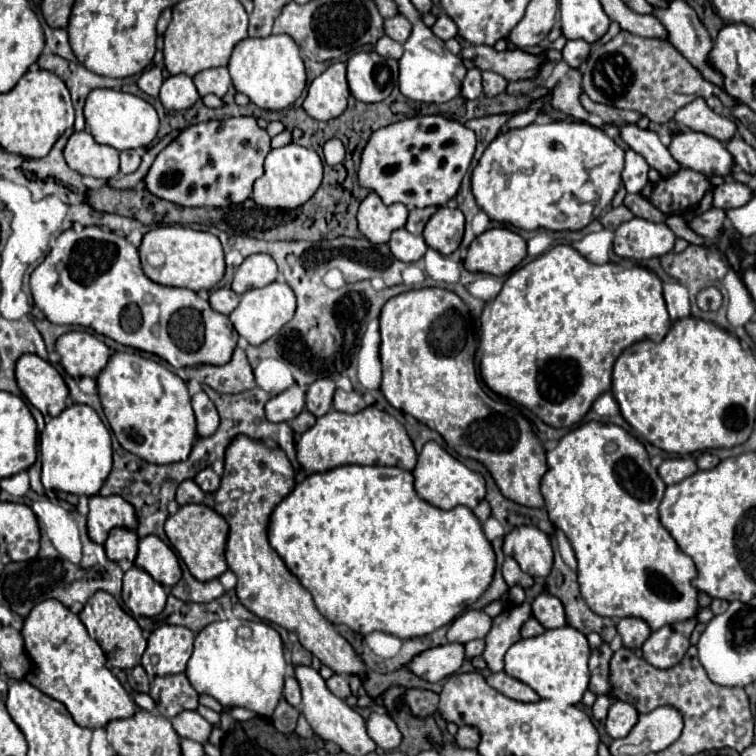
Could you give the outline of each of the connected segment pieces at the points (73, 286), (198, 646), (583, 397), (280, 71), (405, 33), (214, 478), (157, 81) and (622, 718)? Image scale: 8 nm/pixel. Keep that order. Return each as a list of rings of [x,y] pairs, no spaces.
[[[72,227],[62,231],[46,259],[30,275],[30,291],[34,305],[56,325],[82,325],[98,335],[106,335],[122,345],[138,351],[154,353],[172,367],[224,365],[230,361],[238,341],[230,319],[216,313],[208,301],[200,299],[190,289],[166,287],[150,281],[140,269],[138,249],[124,237],[102,227]]]
[[[226,619],[226,621],[214,621],[212,625],[204,627],[194,641],[194,653],[186,667],[186,677],[190,679],[192,687],[198,693],[206,693],[214,697],[220,705],[228,707],[244,707],[254,711],[260,717],[270,717],[274,713],[274,707],[282,699],[284,689],[284,673],[286,673],[286,661],[282,655],[282,639],[276,629],[272,629],[268,623],[262,621],[242,621],[242,619]]]
[[[556,245],[552,247],[548,253],[544,253],[542,257],[518,267],[516,271],[512,271],[508,275],[508,279],[504,281],[502,291],[498,293],[496,299],[488,301],[484,311],[482,311],[480,321],[480,338],[479,345],[474,357],[474,364],[476,369],[480,369],[480,375],[484,379],[484,383],[498,395],[516,401],[522,407],[528,407],[534,415],[538,415],[546,425],[550,427],[572,427],[578,421],[582,421],[582,417],[588,413],[588,409],[592,407],[594,399],[602,393],[606,393],[612,385],[612,365],[618,359],[618,355],[632,343],[638,343],[642,339],[650,339],[650,341],[662,341],[670,329],[670,317],[666,311],[666,303],[663,297],[663,282],[658,275],[645,266],[637,265],[634,269],[626,269],[623,267],[622,259],[614,261],[610,249],[610,259],[608,263],[600,263],[594,265],[590,261],[586,261],[574,247],[570,245]]]
[[[268,35],[264,39],[244,39],[234,47],[230,65],[228,65],[232,85],[238,93],[244,93],[256,107],[280,111],[302,95],[306,89],[306,69],[300,57],[298,45],[288,35]]]
[[[396,15],[384,21],[384,29],[388,37],[392,37],[398,43],[404,43],[412,33],[412,23],[404,15]]]
[[[212,467],[202,469],[202,471],[194,477],[194,481],[196,481],[196,483],[198,483],[198,487],[200,487],[202,491],[206,491],[206,493],[216,491],[216,489],[218,489],[218,485],[220,485],[220,477],[212,471]]]
[[[154,65],[154,67],[148,67],[148,69],[140,75],[140,79],[138,79],[138,87],[140,87],[144,93],[148,93],[148,95],[158,97],[158,91],[160,91],[162,81],[164,81],[162,69]]]
[[[614,701],[610,705],[604,727],[606,727],[606,733],[616,739],[616,737],[626,737],[630,733],[630,729],[636,725],[636,721],[638,721],[638,713],[632,705],[628,705],[624,701]]]

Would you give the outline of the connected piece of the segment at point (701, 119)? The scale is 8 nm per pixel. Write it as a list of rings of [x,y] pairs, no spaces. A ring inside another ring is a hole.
[[[696,97],[696,101],[688,103],[686,107],[678,109],[674,119],[678,121],[678,125],[682,127],[688,127],[692,131],[700,131],[700,133],[706,133],[722,143],[730,141],[736,133],[736,125],[732,119],[724,117],[724,115],[718,115],[714,113],[706,101],[702,97]]]

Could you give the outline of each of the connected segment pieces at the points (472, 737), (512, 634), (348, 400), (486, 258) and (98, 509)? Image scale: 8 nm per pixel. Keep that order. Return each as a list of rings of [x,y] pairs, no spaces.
[[[464,725],[458,729],[456,733],[456,745],[458,747],[466,747],[466,749],[476,749],[480,743],[480,731],[476,727]]]
[[[528,603],[510,607],[502,611],[498,617],[494,617],[492,629],[486,635],[486,649],[482,655],[492,673],[504,669],[504,653],[520,639],[520,627],[528,617],[530,617]]]
[[[336,389],[332,405],[334,405],[336,411],[342,411],[342,413],[358,413],[366,407],[366,403],[362,399],[362,393],[358,393],[358,391],[346,393],[342,389]]]
[[[494,227],[472,241],[464,259],[464,267],[468,271],[502,277],[508,275],[524,257],[526,241],[506,227]]]
[[[120,495],[90,497],[88,535],[94,543],[104,543],[110,529],[114,529],[114,527],[136,529],[136,525],[138,525],[136,511]]]

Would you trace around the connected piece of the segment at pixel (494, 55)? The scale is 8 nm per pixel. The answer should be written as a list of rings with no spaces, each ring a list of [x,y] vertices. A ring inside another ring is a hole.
[[[488,45],[466,47],[462,49],[462,57],[470,59],[480,71],[494,71],[502,75],[506,81],[534,77],[538,73],[538,65],[544,61],[544,55],[534,57],[520,49],[496,51]]]

